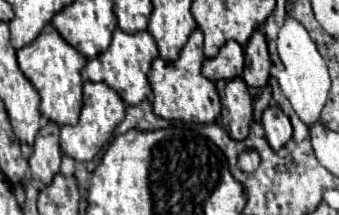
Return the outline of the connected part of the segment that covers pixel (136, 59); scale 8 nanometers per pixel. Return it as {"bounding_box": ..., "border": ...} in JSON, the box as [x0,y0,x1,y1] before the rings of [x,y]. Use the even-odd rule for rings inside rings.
{"bounding_box":[83,29,159,105],"border":[[[117,29],[113,33],[113,41],[105,53],[101,53],[97,59],[91,59],[85,69],[83,69],[83,79],[85,81],[103,81],[111,89],[119,93],[119,97],[125,101],[125,105],[139,105],[143,99],[151,95],[151,87],[147,81],[147,73],[151,69],[153,59],[159,55],[155,39],[147,31],[139,33],[125,33]]]}

